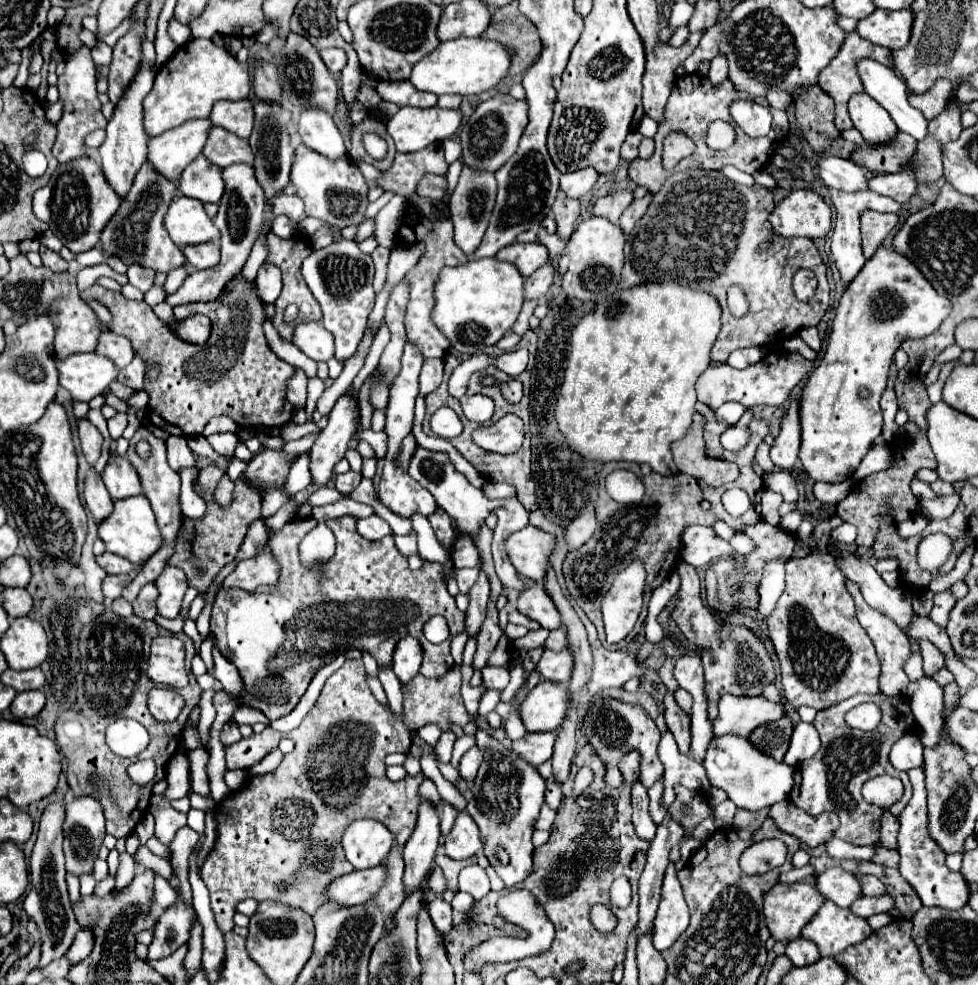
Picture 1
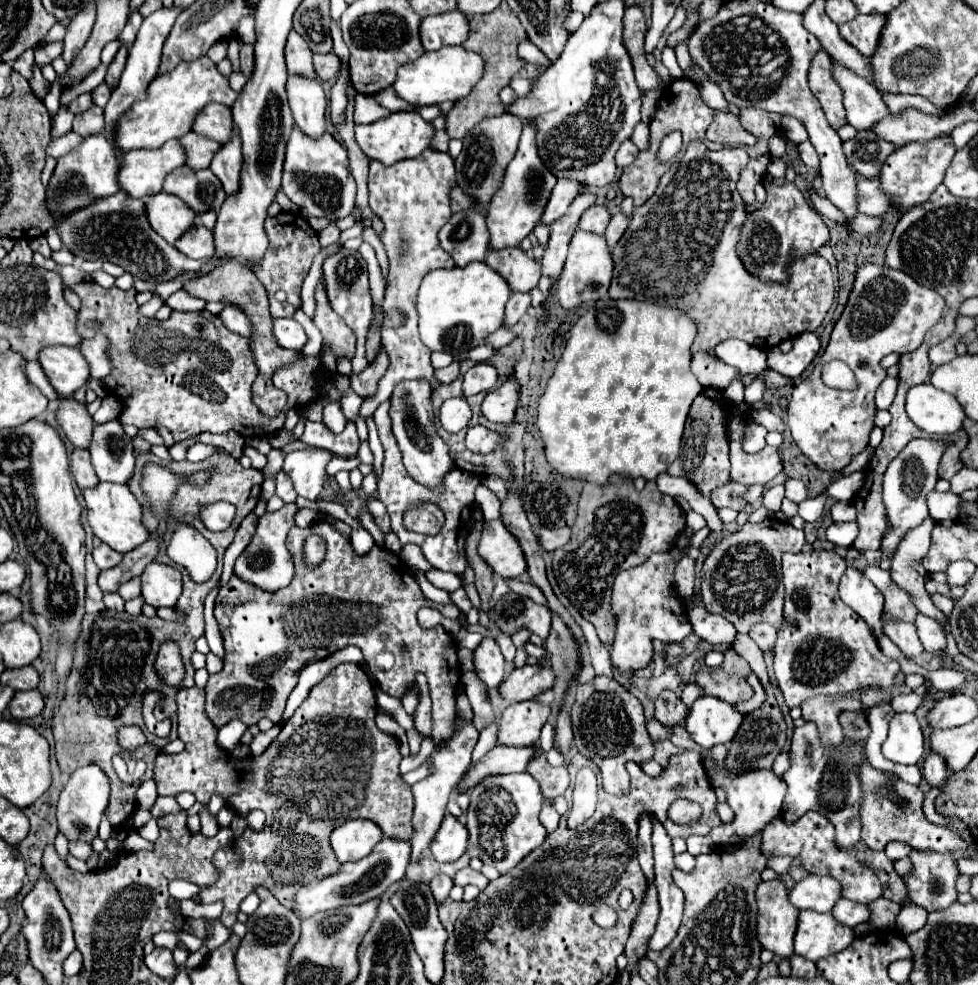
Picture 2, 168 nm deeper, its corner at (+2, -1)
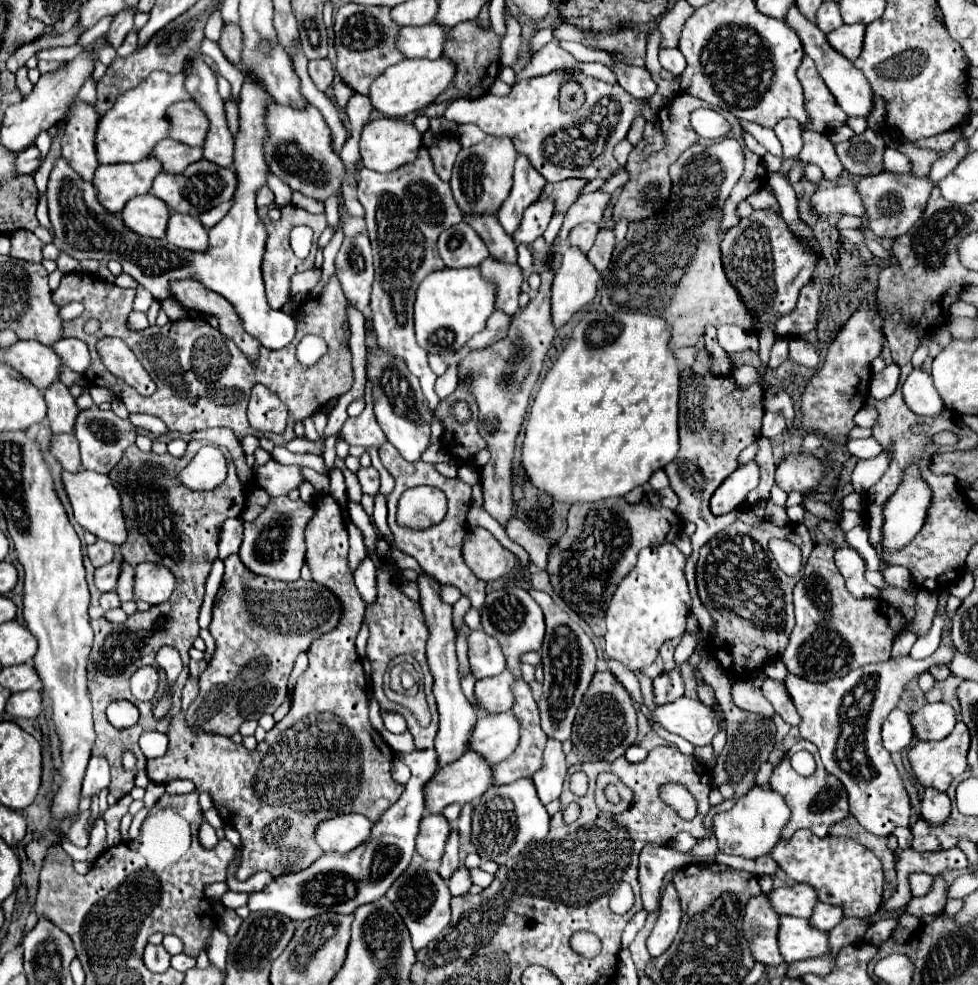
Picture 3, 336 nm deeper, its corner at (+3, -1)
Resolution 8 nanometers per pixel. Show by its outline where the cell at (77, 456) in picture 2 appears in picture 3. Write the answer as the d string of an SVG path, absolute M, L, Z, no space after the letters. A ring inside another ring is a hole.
M54 435L50 451L58 457L58 461L62 463L62 467L66 471L80 471L80 451L78 451L78 441L76 435Z

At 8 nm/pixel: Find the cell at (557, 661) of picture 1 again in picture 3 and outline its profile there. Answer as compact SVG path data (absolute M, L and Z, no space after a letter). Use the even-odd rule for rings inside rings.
M504 669L500 675L490 679L476 681L476 697L486 713L504 713L510 711L514 705L514 693L512 685L516 683L516 677L510 669Z

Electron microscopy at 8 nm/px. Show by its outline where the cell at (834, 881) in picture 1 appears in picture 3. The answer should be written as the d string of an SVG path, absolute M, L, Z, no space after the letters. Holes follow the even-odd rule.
M796 883L792 887L778 887L770 891L768 897L772 901L772 907L776 907L776 913L806 917L806 919L812 917L814 907L818 903L816 889L806 883Z

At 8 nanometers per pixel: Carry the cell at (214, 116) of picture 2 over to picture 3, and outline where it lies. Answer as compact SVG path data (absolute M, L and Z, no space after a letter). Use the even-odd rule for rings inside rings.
M180 101L168 109L172 121L170 139L176 139L186 145L204 145L204 139L210 129L210 121L196 101Z

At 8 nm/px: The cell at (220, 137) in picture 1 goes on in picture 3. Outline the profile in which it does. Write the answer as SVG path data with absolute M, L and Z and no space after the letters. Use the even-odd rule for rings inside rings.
M164 139L156 145L156 149L150 155L154 155L162 163L162 171L182 173L188 165L202 159L202 151L204 151L202 147L192 147L180 141Z

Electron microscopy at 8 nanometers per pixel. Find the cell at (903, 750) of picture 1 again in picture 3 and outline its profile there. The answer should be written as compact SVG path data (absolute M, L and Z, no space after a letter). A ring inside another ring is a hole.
M894 709L882 725L884 747L890 753L902 753L910 747L912 739L914 739L914 731L912 731L910 715L902 709Z

